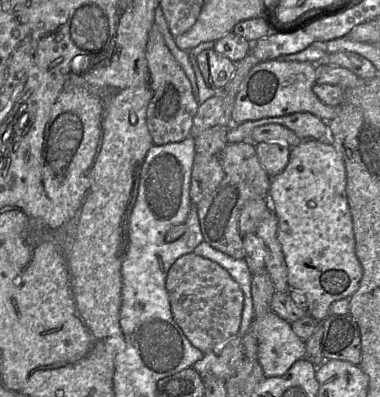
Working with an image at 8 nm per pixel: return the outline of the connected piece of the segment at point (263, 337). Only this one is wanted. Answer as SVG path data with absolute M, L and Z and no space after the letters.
M273 311L263 316L254 316L250 331L257 340L257 360L266 378L283 376L296 361L305 356L305 341L294 333L291 323L283 320Z

